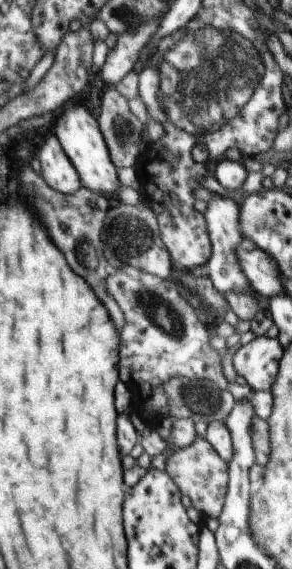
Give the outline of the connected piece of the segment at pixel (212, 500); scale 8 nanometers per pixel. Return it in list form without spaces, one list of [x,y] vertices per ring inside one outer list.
[[[196,436],[193,444],[177,450],[168,460],[166,471],[192,505],[205,517],[218,518],[228,491],[228,464],[217,454],[207,439]]]

